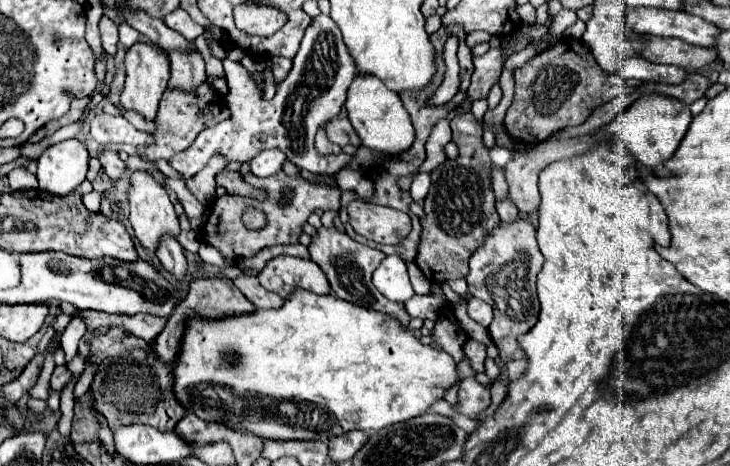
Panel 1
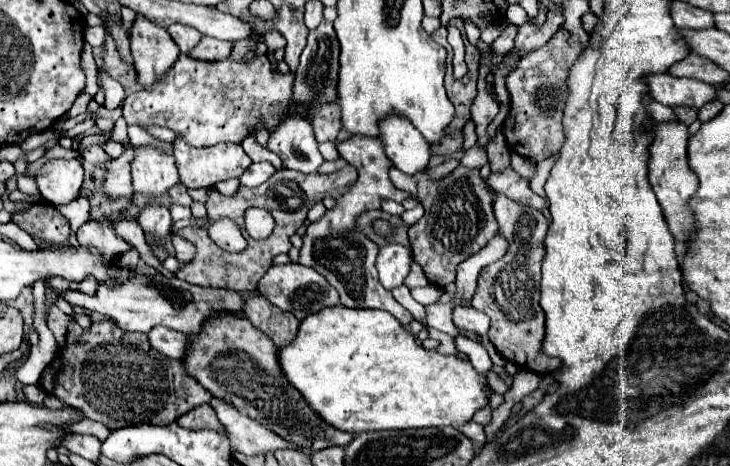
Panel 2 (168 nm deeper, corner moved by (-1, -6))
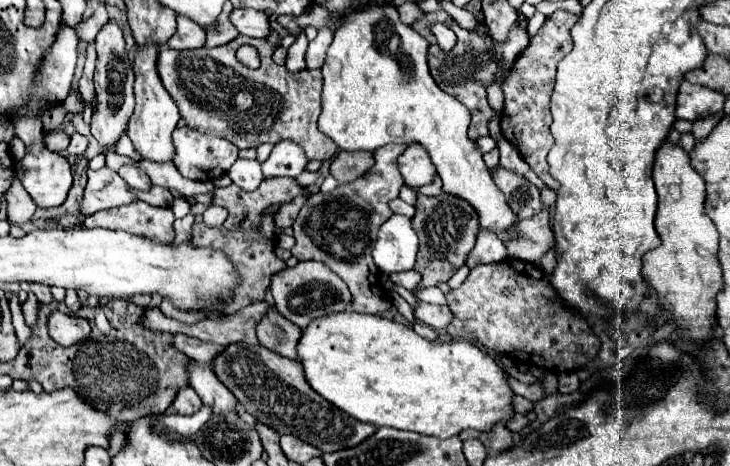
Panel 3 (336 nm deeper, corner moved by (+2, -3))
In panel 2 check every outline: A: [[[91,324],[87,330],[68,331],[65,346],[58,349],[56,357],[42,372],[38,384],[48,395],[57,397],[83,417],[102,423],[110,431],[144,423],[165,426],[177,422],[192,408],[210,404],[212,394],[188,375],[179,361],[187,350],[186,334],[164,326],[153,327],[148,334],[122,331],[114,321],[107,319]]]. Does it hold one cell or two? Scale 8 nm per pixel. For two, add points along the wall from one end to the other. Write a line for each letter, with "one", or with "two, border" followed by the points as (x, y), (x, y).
A: two, border (147, 334), (146, 338), (154, 348), (168, 357), (179, 359)

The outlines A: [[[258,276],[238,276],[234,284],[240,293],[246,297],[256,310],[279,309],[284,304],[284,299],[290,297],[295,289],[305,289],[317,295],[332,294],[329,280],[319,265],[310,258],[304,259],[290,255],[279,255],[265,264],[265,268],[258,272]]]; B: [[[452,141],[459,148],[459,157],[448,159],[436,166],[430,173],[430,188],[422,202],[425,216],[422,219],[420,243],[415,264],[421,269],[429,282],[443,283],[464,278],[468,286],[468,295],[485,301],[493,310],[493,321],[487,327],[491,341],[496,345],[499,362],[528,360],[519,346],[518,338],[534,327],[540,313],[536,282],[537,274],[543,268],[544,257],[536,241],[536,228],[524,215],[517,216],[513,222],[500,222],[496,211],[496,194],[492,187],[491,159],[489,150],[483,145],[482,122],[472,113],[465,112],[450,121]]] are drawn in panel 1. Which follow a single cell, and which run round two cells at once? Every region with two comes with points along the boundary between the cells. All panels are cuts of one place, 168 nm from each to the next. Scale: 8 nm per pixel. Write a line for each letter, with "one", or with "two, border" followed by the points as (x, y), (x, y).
A: two, border (257, 276), (257, 280), (265, 288), (275, 292), (283, 299)
B: two, border (500, 222), (470, 255), (467, 261), (468, 273), (463, 277)

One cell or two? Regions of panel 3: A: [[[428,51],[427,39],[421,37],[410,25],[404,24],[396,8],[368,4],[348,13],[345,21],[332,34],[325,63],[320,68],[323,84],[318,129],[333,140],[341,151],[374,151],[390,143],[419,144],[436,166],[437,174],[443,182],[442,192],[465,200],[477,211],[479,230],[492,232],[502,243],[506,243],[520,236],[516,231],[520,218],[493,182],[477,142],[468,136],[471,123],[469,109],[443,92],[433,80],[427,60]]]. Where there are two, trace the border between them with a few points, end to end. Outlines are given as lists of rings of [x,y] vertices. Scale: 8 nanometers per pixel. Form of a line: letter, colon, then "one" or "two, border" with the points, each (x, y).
A: one

